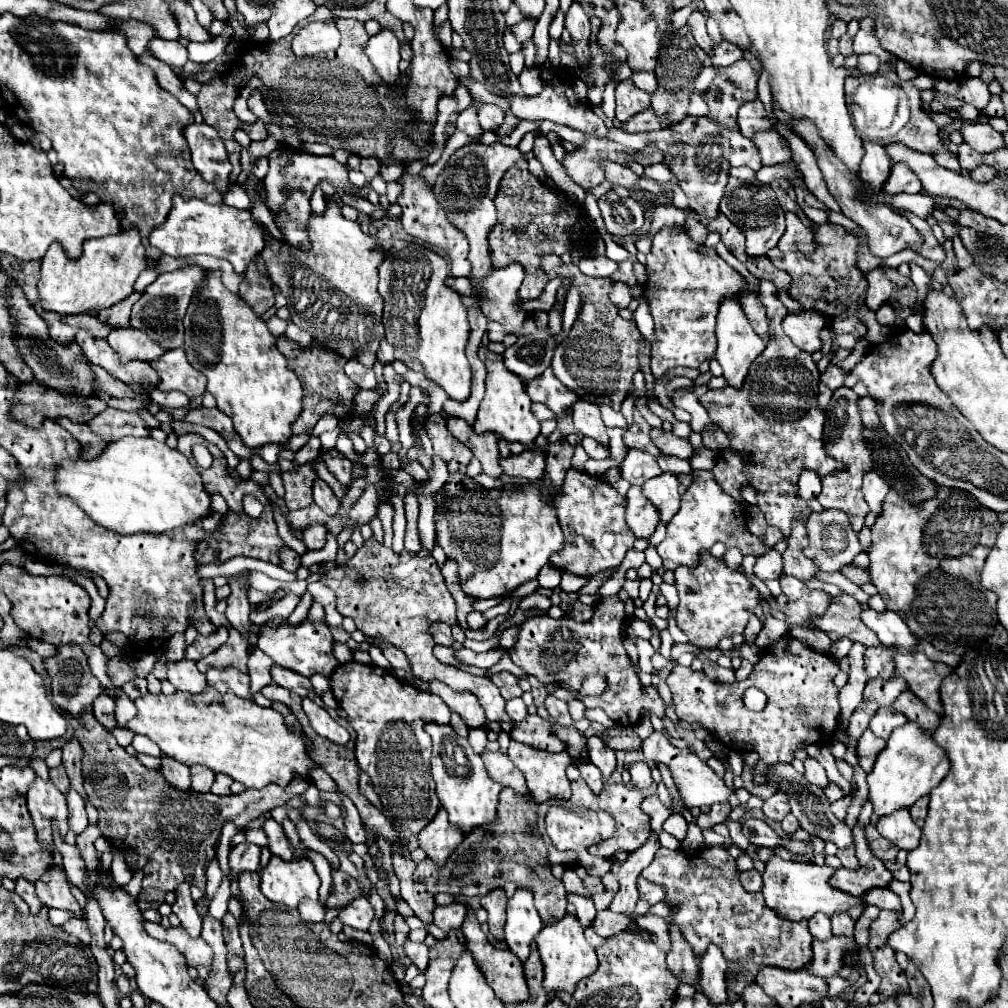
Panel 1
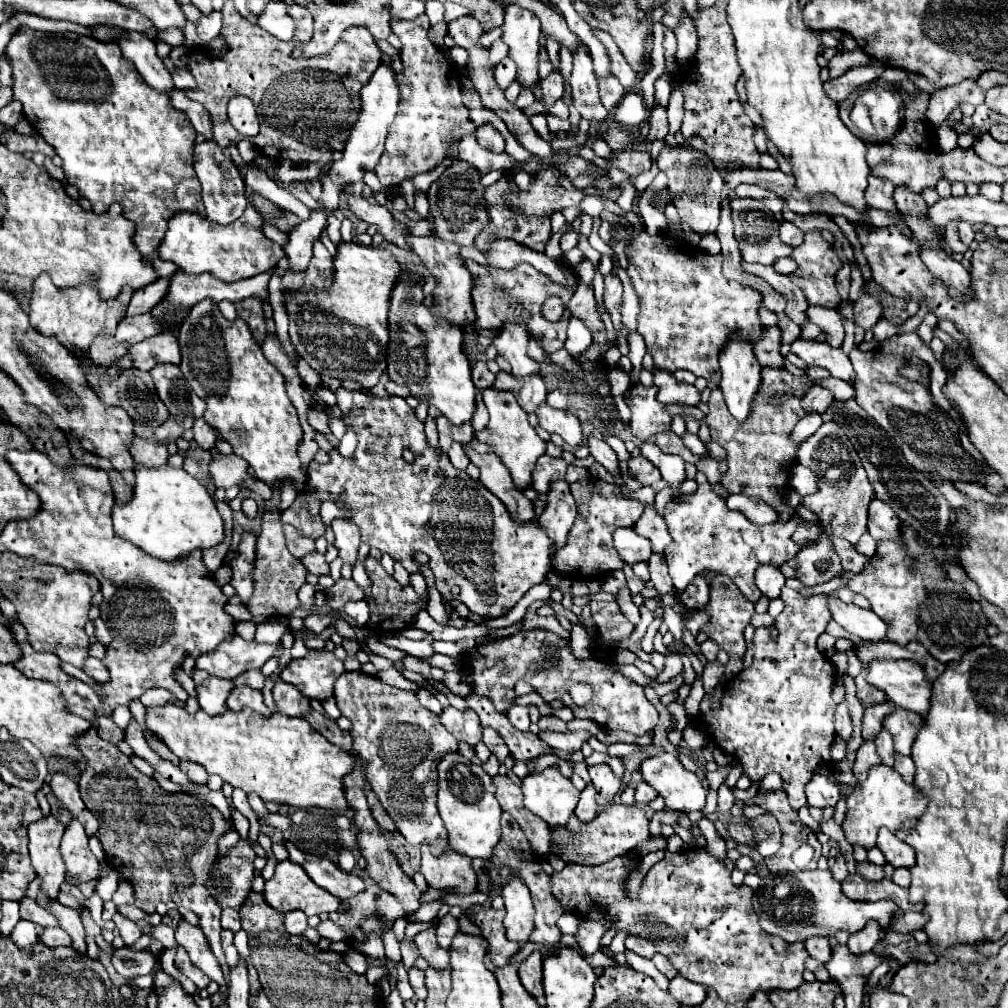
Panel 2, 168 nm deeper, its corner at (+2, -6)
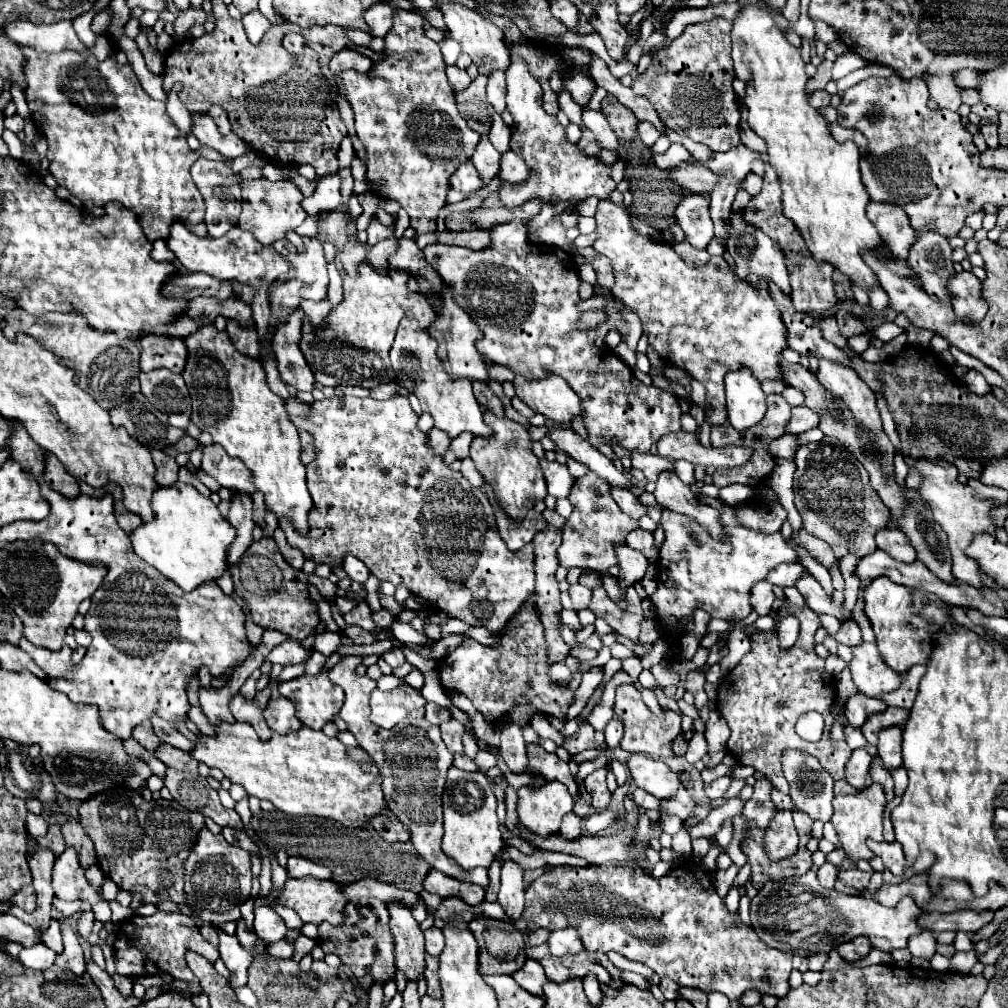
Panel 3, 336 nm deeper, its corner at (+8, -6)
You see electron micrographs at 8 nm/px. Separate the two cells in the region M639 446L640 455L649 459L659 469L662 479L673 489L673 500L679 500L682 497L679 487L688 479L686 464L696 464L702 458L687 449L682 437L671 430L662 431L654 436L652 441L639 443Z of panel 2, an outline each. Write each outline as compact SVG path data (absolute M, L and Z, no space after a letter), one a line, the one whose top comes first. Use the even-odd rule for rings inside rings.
M671 430L662 431L662 433L654 436L652 443L657 445L665 454L673 454L683 458L686 464L696 464L702 459L699 455L687 449L683 444L682 437L679 437Z
M652 441L639 443L639 446L640 455L649 459L659 469L662 479L667 481L669 487L673 489L673 500L679 500L682 497L679 487L688 479L685 460L677 455L663 453Z

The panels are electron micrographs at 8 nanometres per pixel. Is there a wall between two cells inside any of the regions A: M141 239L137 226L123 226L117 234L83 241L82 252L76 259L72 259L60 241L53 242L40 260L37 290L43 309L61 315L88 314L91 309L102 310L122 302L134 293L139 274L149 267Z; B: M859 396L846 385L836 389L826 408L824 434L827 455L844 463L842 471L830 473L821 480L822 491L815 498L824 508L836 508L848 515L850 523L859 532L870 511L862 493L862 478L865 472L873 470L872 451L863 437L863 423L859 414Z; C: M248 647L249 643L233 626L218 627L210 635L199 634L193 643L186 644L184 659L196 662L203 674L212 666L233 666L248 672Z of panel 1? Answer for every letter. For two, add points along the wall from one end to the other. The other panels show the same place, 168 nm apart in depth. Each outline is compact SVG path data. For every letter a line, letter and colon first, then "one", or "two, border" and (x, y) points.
A: one
B: one
C: two, border (228, 628), (227, 639), (215, 650), (203, 655), (196, 662)

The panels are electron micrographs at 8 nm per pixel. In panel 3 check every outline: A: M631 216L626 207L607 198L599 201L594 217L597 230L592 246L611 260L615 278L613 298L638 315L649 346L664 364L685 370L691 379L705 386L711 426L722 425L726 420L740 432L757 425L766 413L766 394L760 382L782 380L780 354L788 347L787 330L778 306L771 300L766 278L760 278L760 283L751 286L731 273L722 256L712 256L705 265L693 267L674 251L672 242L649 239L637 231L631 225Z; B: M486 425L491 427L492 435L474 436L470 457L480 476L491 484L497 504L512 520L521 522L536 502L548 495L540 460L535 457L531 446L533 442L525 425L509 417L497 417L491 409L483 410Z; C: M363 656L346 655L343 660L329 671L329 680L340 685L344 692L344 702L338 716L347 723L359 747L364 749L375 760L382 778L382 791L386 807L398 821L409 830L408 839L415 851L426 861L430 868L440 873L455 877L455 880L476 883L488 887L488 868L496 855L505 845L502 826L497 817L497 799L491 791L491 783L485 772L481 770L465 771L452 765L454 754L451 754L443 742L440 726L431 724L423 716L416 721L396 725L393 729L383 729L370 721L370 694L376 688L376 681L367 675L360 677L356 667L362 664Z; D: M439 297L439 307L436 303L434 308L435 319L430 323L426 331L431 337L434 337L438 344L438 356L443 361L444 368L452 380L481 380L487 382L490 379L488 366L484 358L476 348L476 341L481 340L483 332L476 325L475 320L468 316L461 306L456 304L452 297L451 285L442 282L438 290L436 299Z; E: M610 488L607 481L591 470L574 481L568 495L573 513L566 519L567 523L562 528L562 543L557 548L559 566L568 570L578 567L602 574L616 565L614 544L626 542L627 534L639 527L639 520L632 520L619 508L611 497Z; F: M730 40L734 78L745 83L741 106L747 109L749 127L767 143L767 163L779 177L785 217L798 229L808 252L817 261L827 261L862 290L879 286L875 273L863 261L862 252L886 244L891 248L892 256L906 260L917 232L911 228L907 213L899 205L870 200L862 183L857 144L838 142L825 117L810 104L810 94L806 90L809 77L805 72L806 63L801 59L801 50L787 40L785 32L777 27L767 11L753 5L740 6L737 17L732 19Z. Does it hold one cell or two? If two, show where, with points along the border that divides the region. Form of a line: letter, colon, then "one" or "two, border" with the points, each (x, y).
A: two, border (759, 382), (747, 367), (739, 367), (725, 375), (723, 384), (726, 419)
B: one
C: two, border (452, 765), (445, 773), (441, 793), (441, 848), (466, 869), (487, 868)
D: one
E: one
F: two, border (869, 199), (865, 205), (865, 214), (884, 243)

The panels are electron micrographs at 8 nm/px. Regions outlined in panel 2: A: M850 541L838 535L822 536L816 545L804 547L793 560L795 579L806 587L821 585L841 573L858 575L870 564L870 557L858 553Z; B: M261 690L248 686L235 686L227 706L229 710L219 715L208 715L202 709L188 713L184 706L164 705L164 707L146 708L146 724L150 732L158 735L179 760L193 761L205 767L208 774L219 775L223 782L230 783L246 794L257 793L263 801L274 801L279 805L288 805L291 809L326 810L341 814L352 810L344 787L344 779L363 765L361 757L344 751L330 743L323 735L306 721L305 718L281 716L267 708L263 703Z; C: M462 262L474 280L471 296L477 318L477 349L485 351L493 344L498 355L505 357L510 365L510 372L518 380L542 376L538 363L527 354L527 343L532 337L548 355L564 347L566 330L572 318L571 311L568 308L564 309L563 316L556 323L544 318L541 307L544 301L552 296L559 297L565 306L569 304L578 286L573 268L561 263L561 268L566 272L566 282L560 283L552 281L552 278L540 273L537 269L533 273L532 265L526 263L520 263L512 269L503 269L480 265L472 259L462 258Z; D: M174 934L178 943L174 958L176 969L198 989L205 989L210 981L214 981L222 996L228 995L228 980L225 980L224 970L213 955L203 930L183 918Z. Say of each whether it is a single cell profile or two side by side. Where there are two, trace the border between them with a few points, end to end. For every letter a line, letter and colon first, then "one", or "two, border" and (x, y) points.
A: two, border (827, 535), (829, 543), (839, 558), (841, 572)
B: two, border (229, 709), (238, 711), (243, 707), (248, 707), (265, 717), (274, 714)
C: two, border (529, 337), (520, 324), (508, 323), (492, 339), (492, 343)
D: two, border (178, 946), (186, 952), (190, 960), (210, 980)

